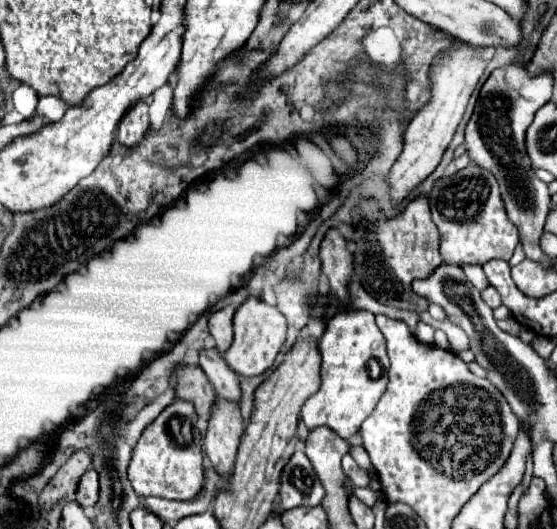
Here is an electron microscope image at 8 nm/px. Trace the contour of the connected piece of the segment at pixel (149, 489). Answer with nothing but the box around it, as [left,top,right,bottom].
[128,398,204,500]

